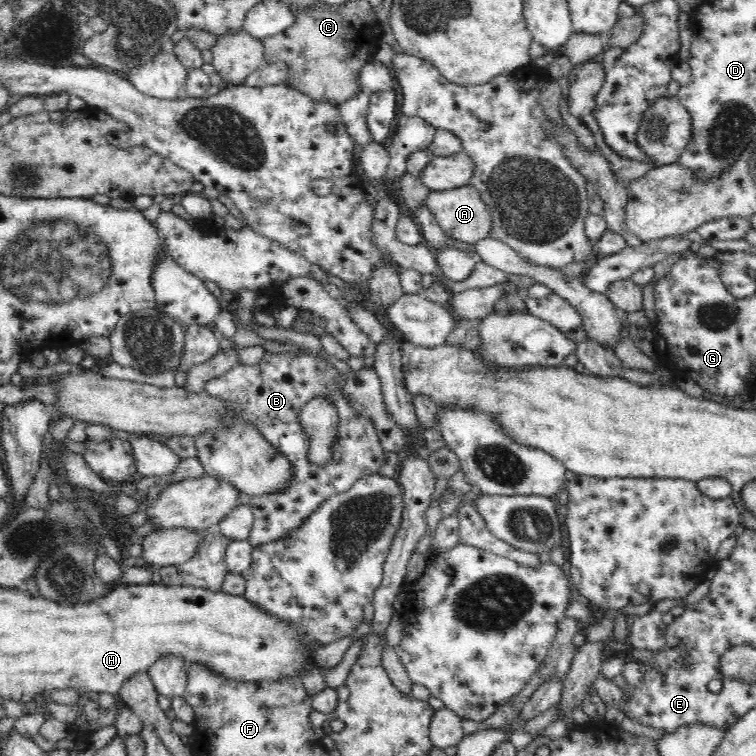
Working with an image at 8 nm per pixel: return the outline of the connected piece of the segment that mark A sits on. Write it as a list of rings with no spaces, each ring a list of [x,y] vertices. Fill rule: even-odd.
[[[470,184],[443,191],[430,191],[425,205],[433,216],[438,227],[451,238],[467,244],[476,244],[484,238],[490,237],[492,230],[491,214],[476,188]]]

